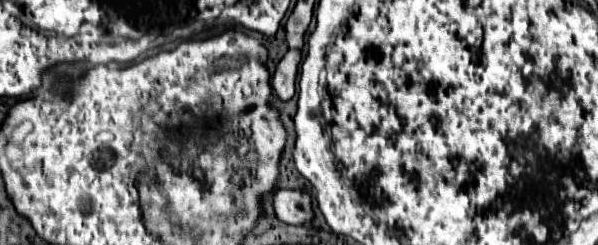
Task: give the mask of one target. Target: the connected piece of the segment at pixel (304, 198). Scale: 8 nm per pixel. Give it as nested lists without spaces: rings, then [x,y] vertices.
[[[276,189],[272,199],[274,213],[280,221],[290,225],[304,225],[312,221],[310,197],[304,191],[284,191]]]

